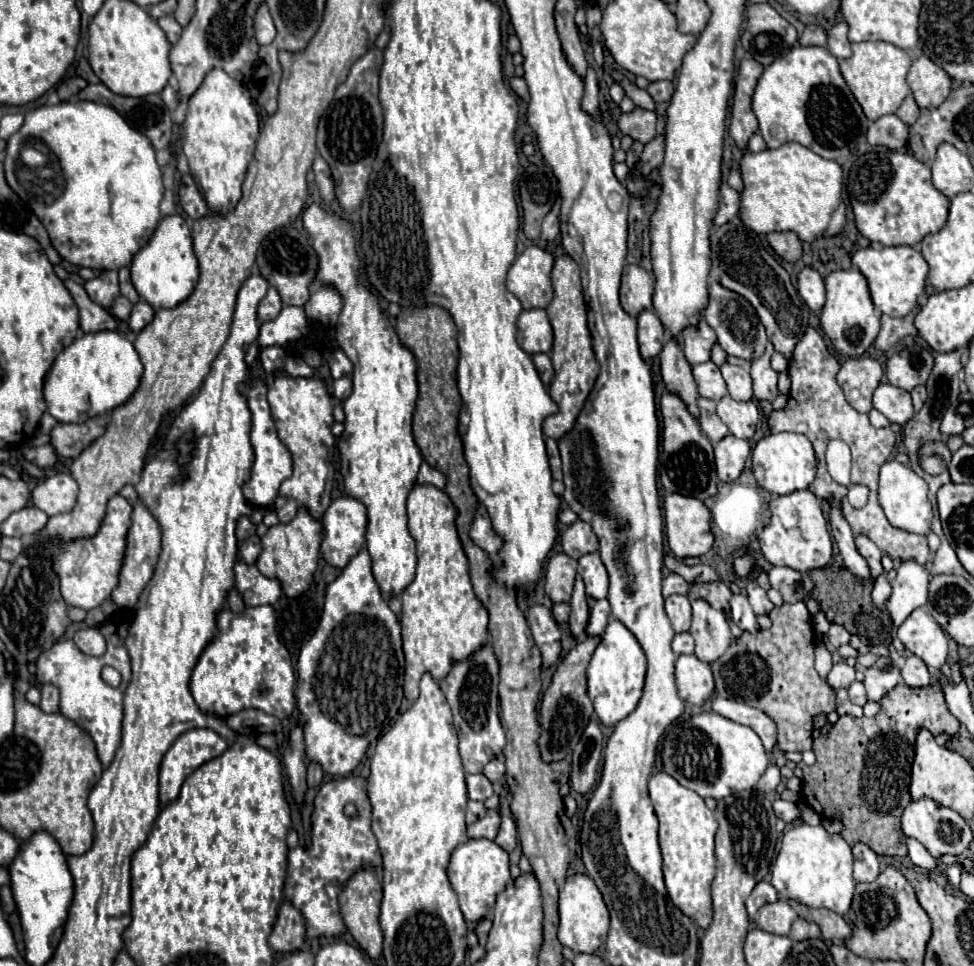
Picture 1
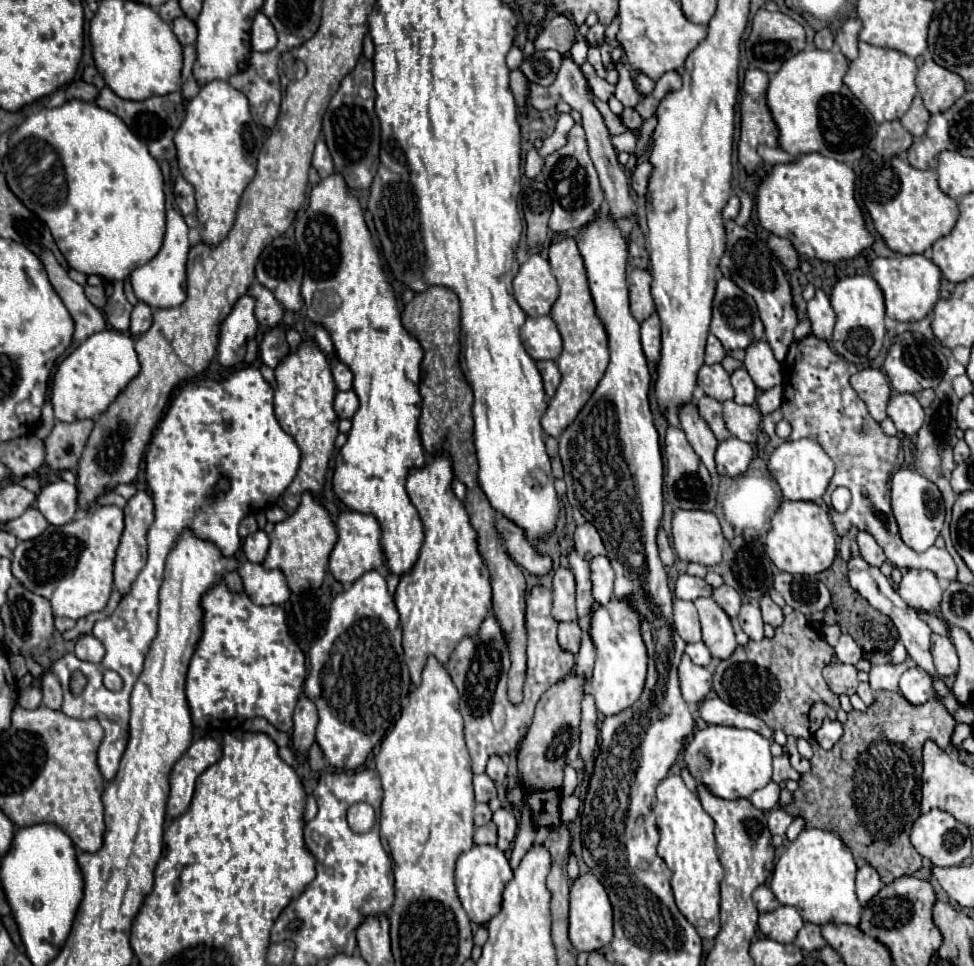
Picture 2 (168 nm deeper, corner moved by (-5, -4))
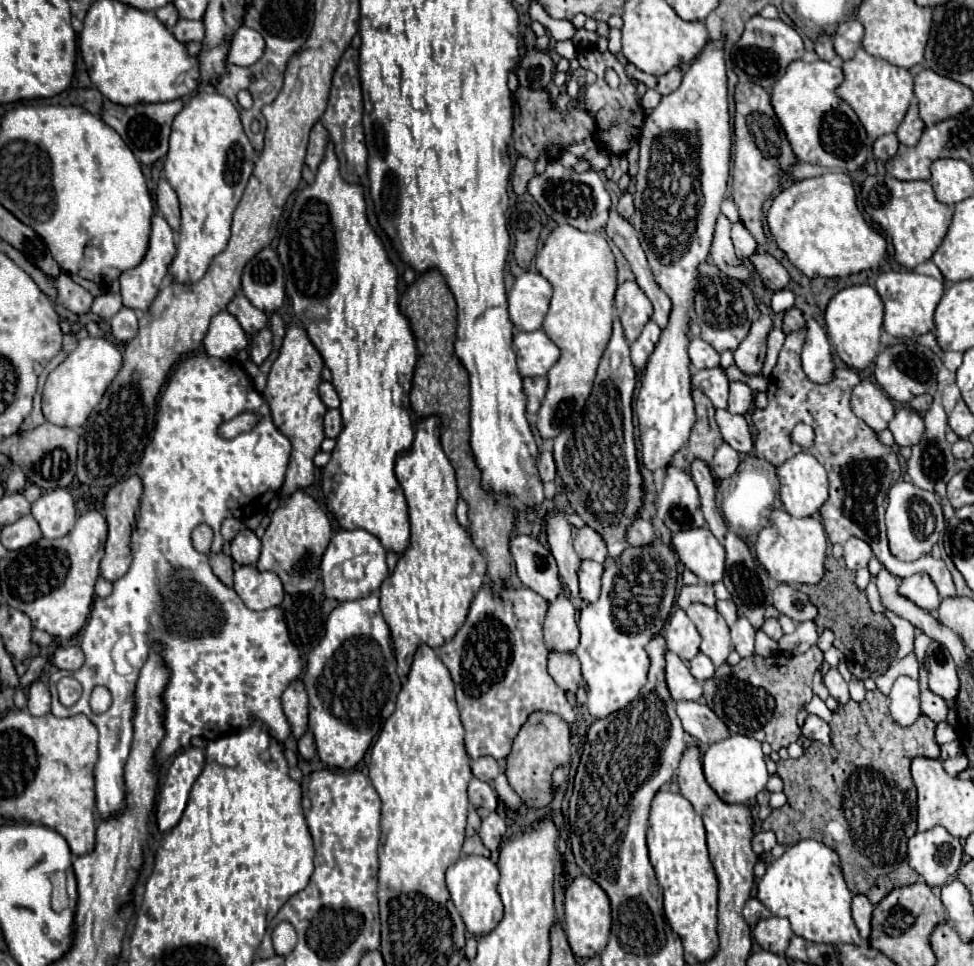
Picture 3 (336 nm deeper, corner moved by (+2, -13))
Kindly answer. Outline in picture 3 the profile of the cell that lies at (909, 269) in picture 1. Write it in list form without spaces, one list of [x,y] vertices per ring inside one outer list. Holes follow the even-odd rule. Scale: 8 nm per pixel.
[[[885,271],[877,277],[875,283],[877,293],[883,299],[885,305],[885,319],[883,319],[883,329],[891,337],[907,337],[907,339],[917,339],[919,335],[925,335],[935,329],[933,323],[933,313],[935,307],[943,295],[943,283],[929,277],[921,275],[915,271]]]

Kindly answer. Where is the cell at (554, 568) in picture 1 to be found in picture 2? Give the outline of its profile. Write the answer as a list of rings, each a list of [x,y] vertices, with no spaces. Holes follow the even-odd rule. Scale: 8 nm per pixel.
[[[558,568],[552,574],[552,598],[554,608],[552,616],[562,620],[576,620],[576,606],[574,606],[574,574],[570,568]]]

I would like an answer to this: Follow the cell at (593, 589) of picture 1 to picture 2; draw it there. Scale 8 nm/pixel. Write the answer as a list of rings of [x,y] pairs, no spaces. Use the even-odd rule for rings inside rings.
[[[596,556],[590,560],[590,572],[592,572],[592,596],[598,604],[604,606],[612,600],[614,570],[606,556]]]

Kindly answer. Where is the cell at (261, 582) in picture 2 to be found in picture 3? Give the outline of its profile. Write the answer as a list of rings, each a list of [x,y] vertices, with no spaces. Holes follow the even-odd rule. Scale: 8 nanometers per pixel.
[[[241,565],[235,569],[233,589],[253,611],[277,607],[285,595],[279,577],[275,577],[275,573],[263,573],[255,565]]]

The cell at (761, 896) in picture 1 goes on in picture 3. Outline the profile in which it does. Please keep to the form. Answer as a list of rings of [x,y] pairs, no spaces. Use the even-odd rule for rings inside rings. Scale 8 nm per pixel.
[[[749,899],[749,901],[745,903],[743,915],[745,915],[745,921],[747,921],[751,927],[755,927],[757,921],[767,919],[771,913],[769,913],[769,909],[767,909],[759,899]]]

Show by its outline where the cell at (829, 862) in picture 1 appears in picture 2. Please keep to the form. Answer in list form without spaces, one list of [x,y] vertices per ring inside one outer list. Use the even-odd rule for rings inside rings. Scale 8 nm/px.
[[[806,828],[798,834],[794,842],[788,844],[786,852],[780,856],[770,888],[778,902],[794,906],[804,922],[834,922],[856,926],[860,922],[860,902],[854,890],[854,876],[856,862],[842,838],[834,836],[834,832],[826,832],[820,828]]]

